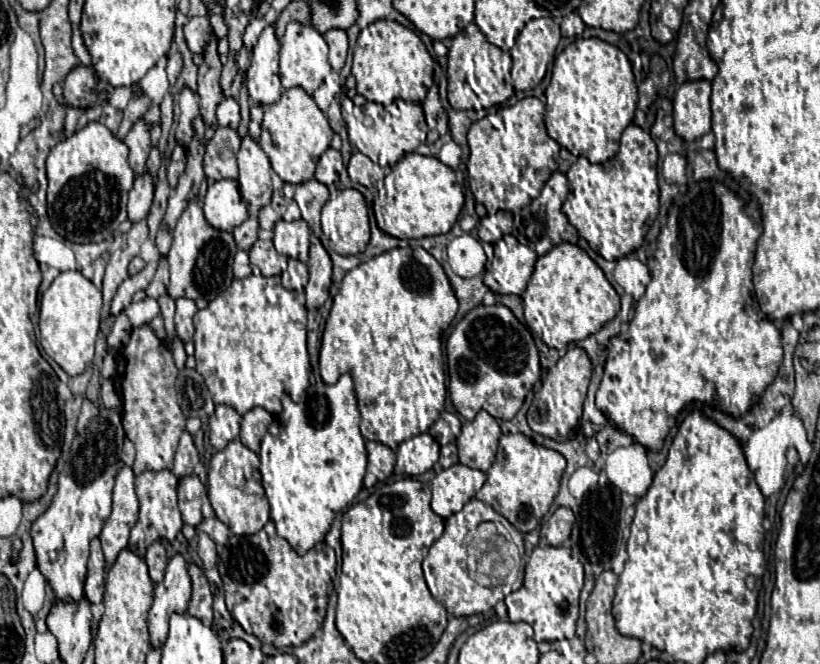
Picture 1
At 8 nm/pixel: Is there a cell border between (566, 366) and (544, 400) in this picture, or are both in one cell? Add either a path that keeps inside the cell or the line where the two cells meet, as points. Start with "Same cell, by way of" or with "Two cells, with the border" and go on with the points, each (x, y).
Same cell, by way of (549, 380)

